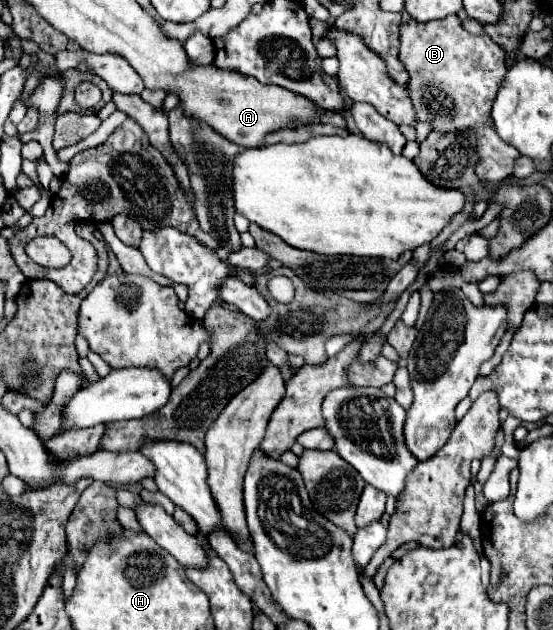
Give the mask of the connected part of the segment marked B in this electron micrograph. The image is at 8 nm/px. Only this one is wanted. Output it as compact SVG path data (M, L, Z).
M447 16L443 20L433 20L433 22L415 22L415 20L405 20L401 24L401 50L399 50L399 60L403 62L405 70L409 72L411 82L407 84L409 88L409 98L413 100L413 108L417 112L417 122L429 122L431 130L437 132L455 132L455 130L475 130L477 134L477 168L475 174L481 182L503 182L513 174L513 164L521 156L517 148L505 144L491 122L491 104L497 94L497 86L501 78L507 72L505 66L505 50L497 46L487 34L469 34L457 16Z

